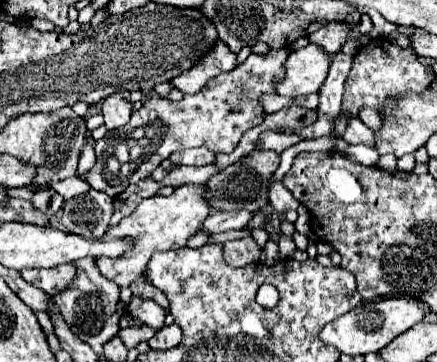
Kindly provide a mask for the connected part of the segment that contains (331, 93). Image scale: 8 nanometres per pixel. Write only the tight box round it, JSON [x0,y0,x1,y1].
[286,50,354,140]

